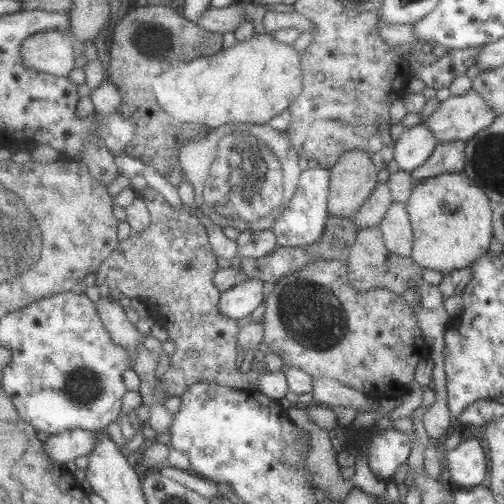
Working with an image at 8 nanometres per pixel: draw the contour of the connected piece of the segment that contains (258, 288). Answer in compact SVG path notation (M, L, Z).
M248 278L247 281L239 282L221 293L219 311L228 318L245 321L263 302L262 287L263 282L255 279Z

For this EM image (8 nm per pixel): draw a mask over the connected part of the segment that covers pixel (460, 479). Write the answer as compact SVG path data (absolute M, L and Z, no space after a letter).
M470 438L446 452L445 475L454 485L469 488L481 485L488 472L488 452L483 440Z

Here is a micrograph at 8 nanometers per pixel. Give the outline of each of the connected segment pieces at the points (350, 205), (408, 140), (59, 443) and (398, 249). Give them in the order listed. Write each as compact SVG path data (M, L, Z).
M364 150L346 152L330 172L328 210L339 217L352 217L378 183L372 159Z
M426 124L405 128L404 133L394 143L393 160L397 161L400 170L412 174L430 158L438 144Z
M82 428L52 435L46 442L47 453L50 458L68 464L78 456L87 456L93 451L97 441L95 431Z
M393 202L378 226L387 250L398 256L411 257L414 236L405 203Z

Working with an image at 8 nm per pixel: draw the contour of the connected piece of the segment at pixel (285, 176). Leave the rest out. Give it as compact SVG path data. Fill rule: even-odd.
M226 124L212 129L200 141L186 141L178 152L185 177L200 192L195 210L209 216L222 228L231 226L240 232L272 229L275 222L271 217L273 208L284 210L288 206L301 176L299 157L292 148L290 136L268 124ZM212 156L214 160L228 160L228 166L214 166ZM230 172L234 180L228 180Z

